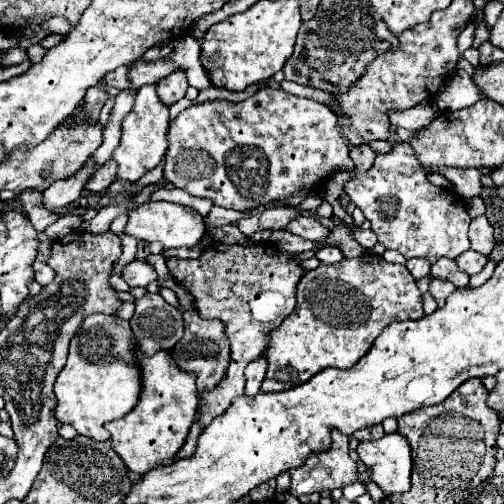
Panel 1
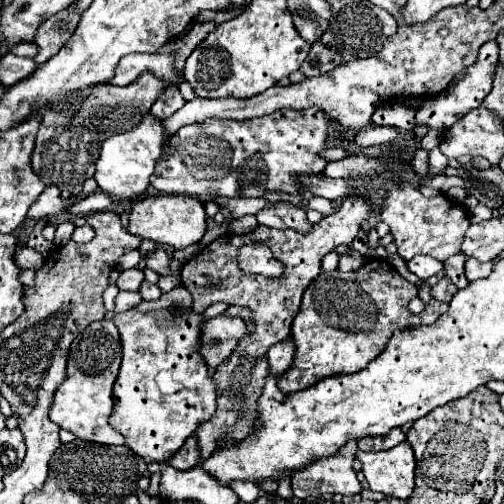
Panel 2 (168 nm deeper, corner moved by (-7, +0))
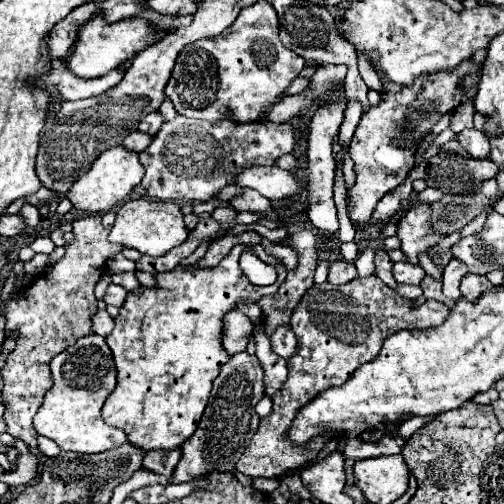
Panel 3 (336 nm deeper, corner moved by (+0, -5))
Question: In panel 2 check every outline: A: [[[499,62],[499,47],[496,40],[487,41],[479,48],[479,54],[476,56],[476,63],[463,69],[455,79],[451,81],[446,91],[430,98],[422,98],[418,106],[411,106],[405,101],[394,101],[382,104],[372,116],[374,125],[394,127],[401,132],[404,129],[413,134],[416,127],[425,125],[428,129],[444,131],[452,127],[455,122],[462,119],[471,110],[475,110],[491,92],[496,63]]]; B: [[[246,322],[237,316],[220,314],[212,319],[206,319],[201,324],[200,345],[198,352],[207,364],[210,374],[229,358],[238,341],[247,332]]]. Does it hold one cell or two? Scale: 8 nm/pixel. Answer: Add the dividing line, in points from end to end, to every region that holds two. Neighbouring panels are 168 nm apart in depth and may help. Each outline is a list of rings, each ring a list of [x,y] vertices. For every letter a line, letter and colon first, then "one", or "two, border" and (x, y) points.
A: one
B: one

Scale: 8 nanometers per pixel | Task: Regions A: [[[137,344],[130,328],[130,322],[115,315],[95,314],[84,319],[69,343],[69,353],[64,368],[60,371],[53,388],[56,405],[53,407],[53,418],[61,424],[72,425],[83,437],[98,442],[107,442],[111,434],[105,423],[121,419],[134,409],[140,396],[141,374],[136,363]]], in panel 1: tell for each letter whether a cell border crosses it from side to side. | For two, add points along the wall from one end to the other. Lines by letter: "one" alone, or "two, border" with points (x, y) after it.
A: one

